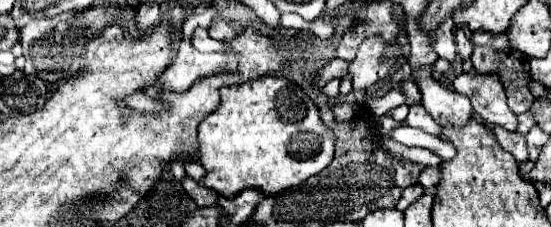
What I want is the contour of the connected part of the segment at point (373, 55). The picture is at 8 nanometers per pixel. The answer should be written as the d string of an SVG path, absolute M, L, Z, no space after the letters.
M369 36L363 40L359 46L357 58L349 64L349 74L351 74L351 84L353 90L369 90L375 82L385 78L387 74L393 72L393 64L379 62L381 52L393 42L383 42L377 36Z

